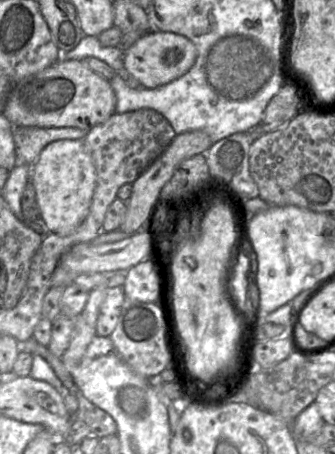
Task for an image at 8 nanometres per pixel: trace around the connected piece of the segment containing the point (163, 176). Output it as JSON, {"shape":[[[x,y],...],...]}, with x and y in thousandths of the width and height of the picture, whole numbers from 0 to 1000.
{"shape":[[[597,286],[558,289],[525,297],[484,341],[454,357],[394,405],[394,430],[382,443],[373,443],[379,452],[373,482],[352,507],[385,518],[421,507],[436,496],[454,463],[478,447],[478,423],[510,394],[528,368],[555,350],[591,339],[615,339],[633,317],[627,302]]]}

